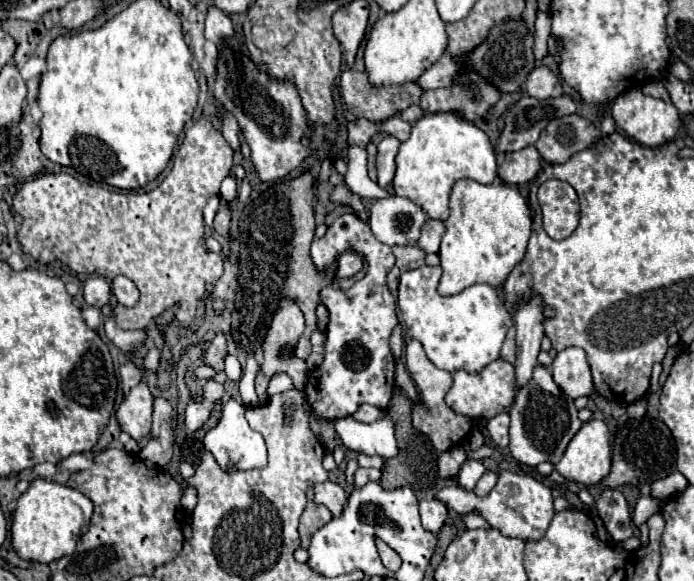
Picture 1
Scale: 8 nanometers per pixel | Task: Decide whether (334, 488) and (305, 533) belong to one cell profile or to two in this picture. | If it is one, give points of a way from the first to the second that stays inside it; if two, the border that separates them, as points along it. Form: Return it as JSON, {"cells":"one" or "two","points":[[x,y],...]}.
{"cells":"two","points":[[313,488],[315,502],[317,504],[324,505],[324,507],[327,507],[330,510],[330,513],[332,513],[333,518]]}

